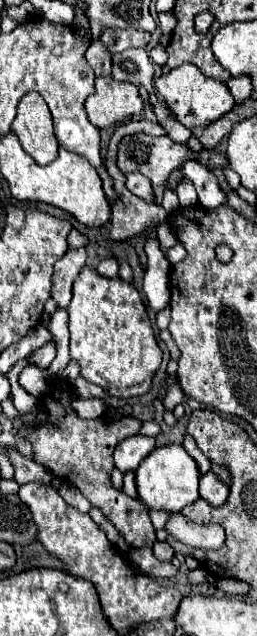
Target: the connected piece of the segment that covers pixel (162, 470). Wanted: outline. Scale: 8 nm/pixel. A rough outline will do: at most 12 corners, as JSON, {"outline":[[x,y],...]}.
{"outline":[[157,446],[137,468],[139,500],[181,512],[199,498],[197,462]]}

